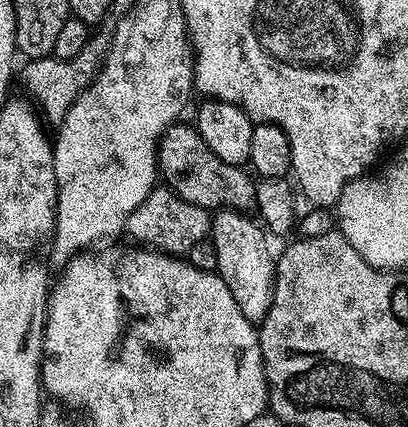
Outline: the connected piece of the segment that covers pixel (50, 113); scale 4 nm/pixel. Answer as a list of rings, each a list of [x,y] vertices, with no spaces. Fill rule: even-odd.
[[[90,36],[87,47],[75,59],[59,59],[55,56],[34,57],[26,60],[25,70],[20,70],[19,85],[25,88],[24,96],[39,110],[40,116],[46,122],[54,121],[60,123],[64,121],[67,111],[77,102],[77,96],[84,93],[92,85],[93,80],[104,61],[106,53],[109,52],[110,38]]]

